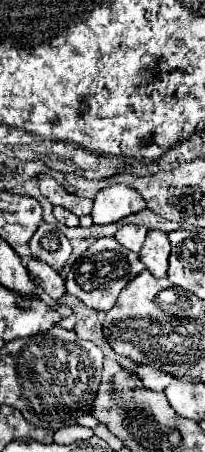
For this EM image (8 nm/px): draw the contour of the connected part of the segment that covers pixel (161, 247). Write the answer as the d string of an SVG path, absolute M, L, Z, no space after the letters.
M149 231L147 239L139 251L139 259L155 277L167 275L167 259L169 259L169 239L163 231Z

